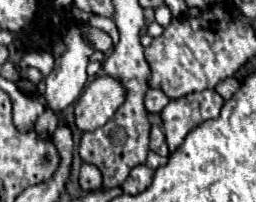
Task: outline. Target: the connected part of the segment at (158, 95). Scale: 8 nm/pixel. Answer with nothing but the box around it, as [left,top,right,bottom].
[146,88,170,112]

